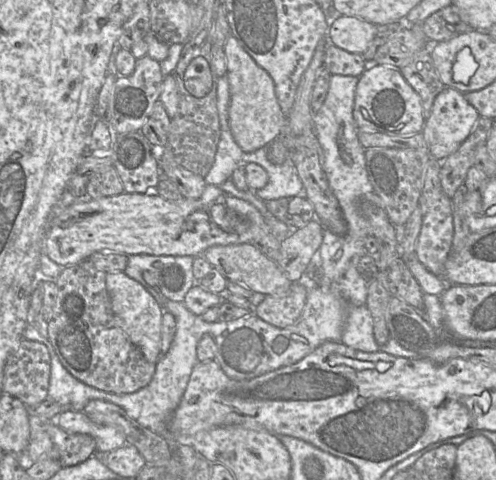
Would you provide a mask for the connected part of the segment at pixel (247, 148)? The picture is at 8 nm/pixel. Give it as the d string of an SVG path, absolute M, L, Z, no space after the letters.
M230 36L224 44L227 79L230 89L229 127L237 145L244 152L255 152L277 138L286 127L286 117L278 103L270 75Z

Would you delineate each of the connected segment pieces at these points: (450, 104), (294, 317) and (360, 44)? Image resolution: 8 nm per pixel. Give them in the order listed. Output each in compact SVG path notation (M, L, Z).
M445 87L435 98L430 116L426 118L421 131L431 158L443 161L454 153L470 135L479 118L478 111L467 101L462 92L452 87Z
M294 282L284 297L266 295L264 300L252 308L253 313L263 321L277 327L293 325L301 316L306 302L306 288Z
M343 15L330 21L327 38L331 44L343 50L362 55L376 35L376 25Z

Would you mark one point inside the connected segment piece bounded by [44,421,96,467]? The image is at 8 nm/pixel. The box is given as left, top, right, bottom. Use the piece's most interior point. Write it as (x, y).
(73, 448)

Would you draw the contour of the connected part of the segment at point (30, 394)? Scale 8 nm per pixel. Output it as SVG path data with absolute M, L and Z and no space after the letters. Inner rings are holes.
M23 339L3 368L2 393L21 400L29 409L48 396L51 359L45 344Z

